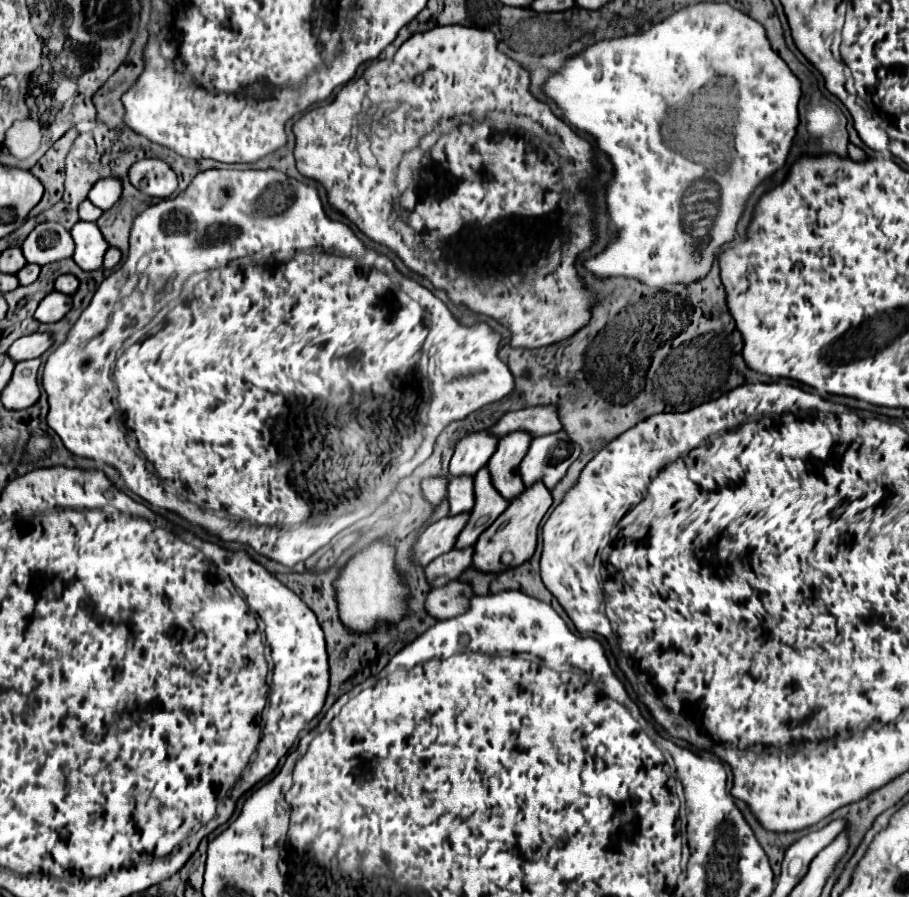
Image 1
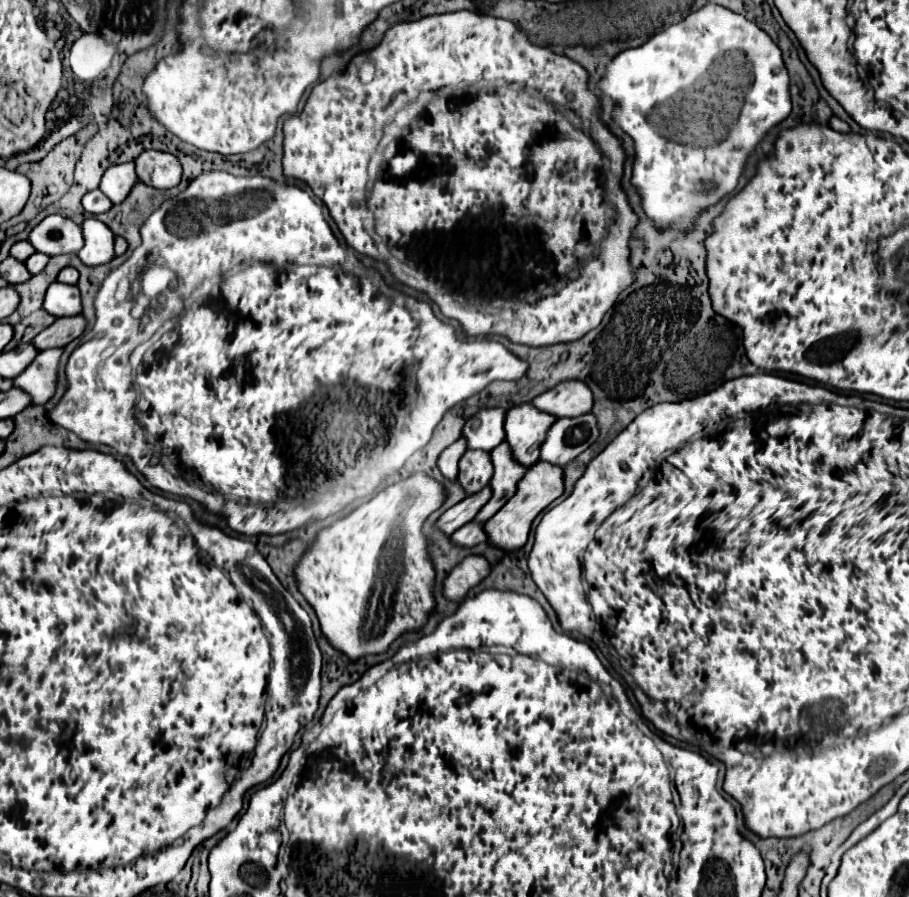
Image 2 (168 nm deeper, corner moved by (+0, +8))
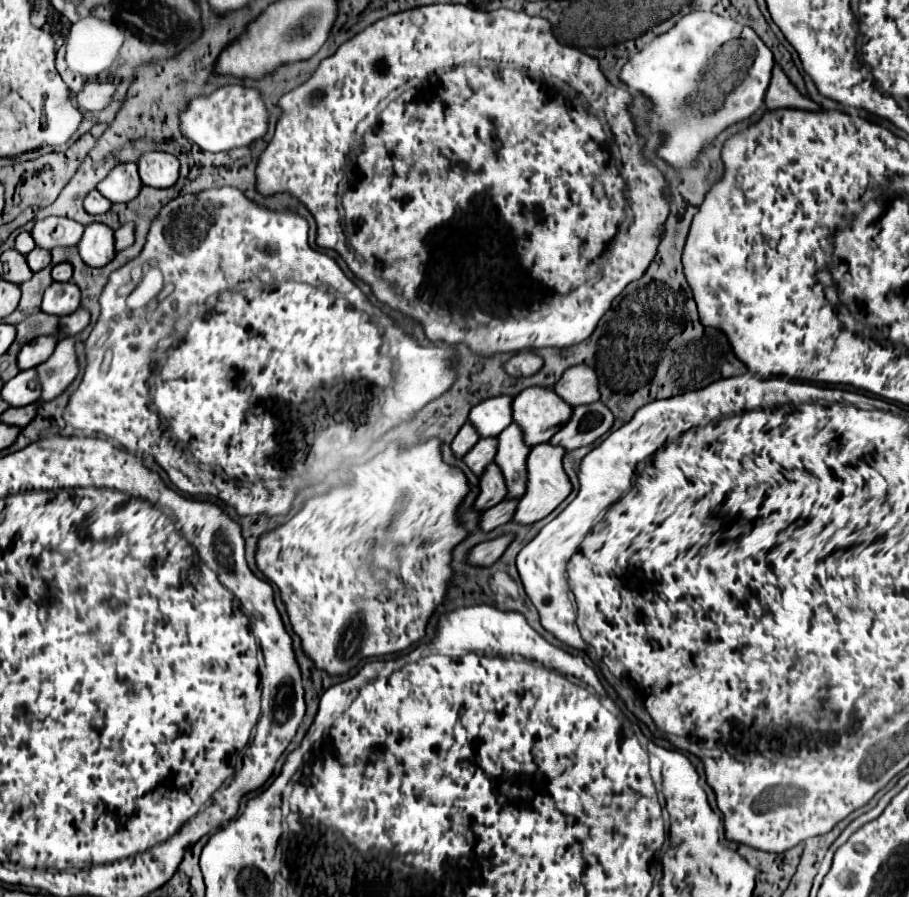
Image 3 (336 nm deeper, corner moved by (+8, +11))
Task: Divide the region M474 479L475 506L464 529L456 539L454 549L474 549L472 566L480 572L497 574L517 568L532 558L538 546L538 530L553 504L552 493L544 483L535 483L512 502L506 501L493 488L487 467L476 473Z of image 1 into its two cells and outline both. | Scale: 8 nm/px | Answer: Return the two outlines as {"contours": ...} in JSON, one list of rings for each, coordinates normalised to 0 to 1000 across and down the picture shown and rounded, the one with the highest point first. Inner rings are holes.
{"contours":[[[[536,521],[524,527],[521,534],[523,564],[510,590],[502,601],[499,612],[521,610],[526,600],[547,577],[556,571],[560,561],[542,544]]],[[[589,538],[560,560],[556,571],[545,580],[526,600],[521,608],[519,631],[528,638],[547,640],[569,633],[585,622],[592,609],[592,591],[597,577],[607,564],[607,550],[598,538]]]]}

